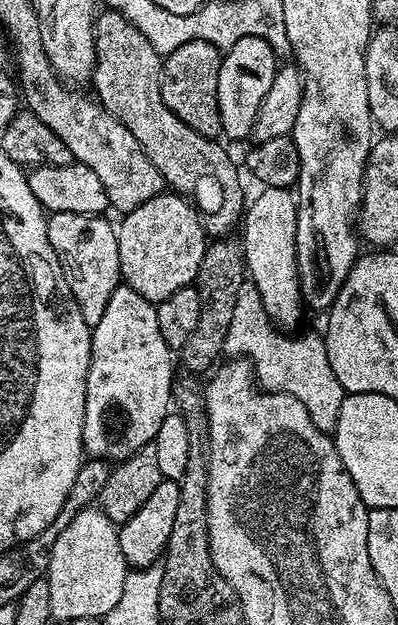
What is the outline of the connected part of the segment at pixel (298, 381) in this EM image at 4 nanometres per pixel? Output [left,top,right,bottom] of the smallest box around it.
[225,282,348,433]

